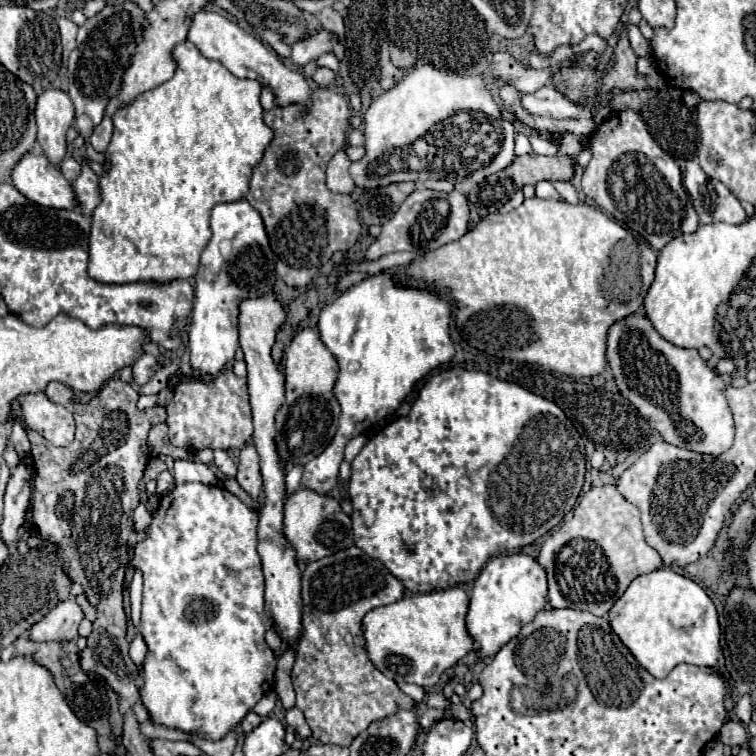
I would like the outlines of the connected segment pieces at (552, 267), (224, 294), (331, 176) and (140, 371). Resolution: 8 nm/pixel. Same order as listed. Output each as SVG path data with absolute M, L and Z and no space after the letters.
M535 196L535 198L525 200L519 208L515 208L507 214L489 213L477 224L475 230L467 232L463 238L459 238L451 244L445 244L433 252L423 254L413 264L425 264L425 282L431 282L435 286L445 286L453 292L453 298L457 300L457 320L455 320L457 328L473 348L485 350L487 354L493 354L493 356L499 356L505 360L541 366L545 370L565 374L571 378L591 378L591 376L601 374L607 368L607 356L605 356L607 328L611 328L611 324L635 314L641 308L643 298L645 298L651 282L655 280L657 252L647 242L637 240L629 230L619 226L613 218L603 214L599 208L593 208L589 204L569 204L565 200L541 200Z
M245 198L231 204L217 204L211 212L211 230L213 236L201 254L199 272L195 276L195 306L189 326L191 366L203 374L217 374L225 364L233 362L239 348L239 304L247 298L271 294L275 282L279 280L275 272L275 258L271 256L267 232L263 228L263 218Z
M345 150L337 152L329 166L327 166L327 186L333 190L333 192L343 192L343 194L351 194L353 188L355 188L355 182L351 180L351 174L349 174L349 166L351 166L351 160L347 158Z
M141 354L139 360L133 364L133 382L135 382L135 386L143 386L145 382L149 382L155 368L157 368L155 356L153 354Z

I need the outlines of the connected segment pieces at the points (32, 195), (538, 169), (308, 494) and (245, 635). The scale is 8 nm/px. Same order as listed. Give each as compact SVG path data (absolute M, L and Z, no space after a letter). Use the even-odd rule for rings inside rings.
M27 152L13 168L13 186L31 202L47 208L75 208L71 184L45 154Z
M565 134L563 144L555 156L517 156L507 168L507 176L511 178L515 188L523 188L525 184L537 184L539 180L571 180L577 154L585 148L585 144L585 136Z
M303 486L285 502L285 536L293 544L297 560L305 562L319 560L353 546L351 518L345 512L341 512L339 502L329 494L317 494Z
M181 484L181 486L175 486L173 492L169 492L161 498L161 504L155 510L153 522L149 526L149 536L135 546L135 554L133 554L131 564L133 564L133 568L139 568L143 572L143 610L141 610L139 632L143 634L147 648L149 648L147 658L143 662L143 682L145 684L141 688L141 702L149 710L153 722L197 734L205 740L219 740L231 728L235 728L267 692L273 690L273 684L275 684L273 676L275 676L277 658L265 642L265 632L269 628L273 628L273 622L263 610L263 606L265 606L265 582L263 582L263 572L261 572L261 560L257 554L257 522L259 522L257 512L249 510L229 490L217 488L211 484Z

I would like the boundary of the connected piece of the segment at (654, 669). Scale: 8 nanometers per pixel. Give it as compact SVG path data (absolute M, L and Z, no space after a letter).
M669 568L637 576L609 610L609 624L637 662L655 678L665 678L681 662L711 668L721 654L715 604L699 584Z

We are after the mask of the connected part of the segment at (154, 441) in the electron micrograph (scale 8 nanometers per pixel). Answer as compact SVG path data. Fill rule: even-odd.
M157 424L151 428L149 450L153 456L171 456L173 460L177 460L177 458L189 460L189 452L185 448L177 448L167 440L167 424Z

